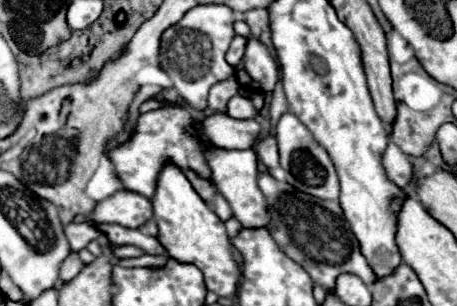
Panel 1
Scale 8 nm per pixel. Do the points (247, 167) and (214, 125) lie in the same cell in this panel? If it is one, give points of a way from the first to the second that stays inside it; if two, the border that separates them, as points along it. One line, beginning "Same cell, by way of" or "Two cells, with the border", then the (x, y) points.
Two cells, with the border (201, 118), (206, 138), (210, 139), (213, 144), (227, 150), (246, 150), (253, 147)

